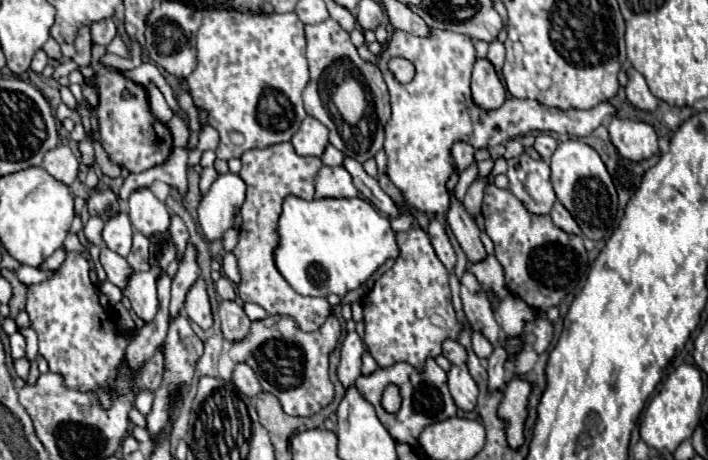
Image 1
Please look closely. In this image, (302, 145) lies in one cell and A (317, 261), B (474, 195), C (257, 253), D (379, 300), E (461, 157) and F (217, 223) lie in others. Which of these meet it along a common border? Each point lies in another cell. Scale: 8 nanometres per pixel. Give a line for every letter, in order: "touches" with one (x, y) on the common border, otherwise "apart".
A: apart
B: apart
C: touches (302, 155)
D: apart
E: apart
F: apart

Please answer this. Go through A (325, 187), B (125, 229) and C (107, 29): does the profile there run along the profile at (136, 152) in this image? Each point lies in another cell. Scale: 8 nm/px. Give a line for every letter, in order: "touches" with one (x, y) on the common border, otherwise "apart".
A: apart
B: apart
C: touches (99, 44)

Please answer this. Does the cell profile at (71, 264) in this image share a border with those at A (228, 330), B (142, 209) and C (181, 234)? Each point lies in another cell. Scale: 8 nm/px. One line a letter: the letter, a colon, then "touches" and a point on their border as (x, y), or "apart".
A: apart
B: apart
C: apart

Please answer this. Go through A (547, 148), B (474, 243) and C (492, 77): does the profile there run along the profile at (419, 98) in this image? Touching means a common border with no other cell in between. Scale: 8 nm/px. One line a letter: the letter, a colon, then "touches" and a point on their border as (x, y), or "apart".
A: touches (547, 132)
B: touches (449, 206)
C: touches (472, 95)

